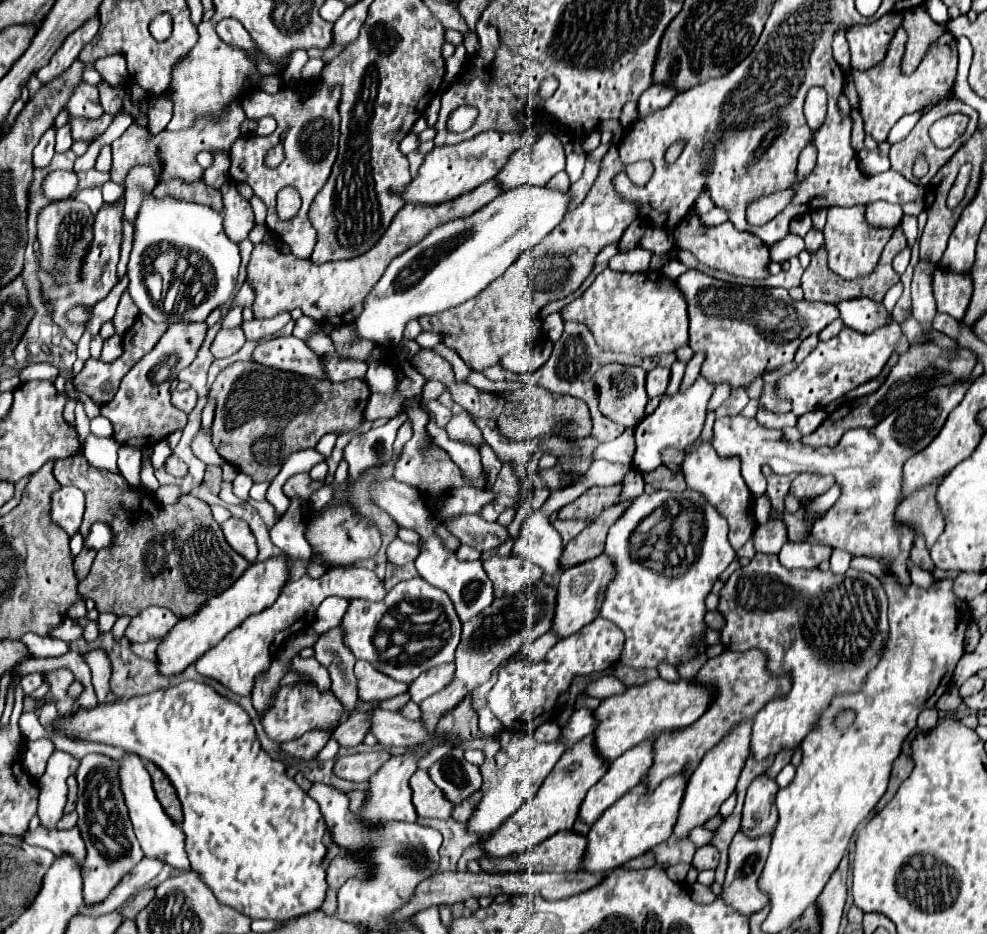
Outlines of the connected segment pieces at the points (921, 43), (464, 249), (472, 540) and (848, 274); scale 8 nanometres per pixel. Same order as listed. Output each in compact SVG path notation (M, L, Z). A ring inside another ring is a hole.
M915 7L911 13L905 13L903 29L909 35L907 53L903 55L903 73L909 75L919 67L929 47L945 33L945 27L937 25L921 7Z
M521 185L501 193L489 205L469 217L453 219L433 229L423 241L395 257L373 293L365 301L363 313L355 319L357 335L385 347L399 345L405 323L421 315L435 315L479 295L491 281L523 253L535 247L565 217L571 191L549 189L547 185Z
M461 515L455 521L447 521L445 527L451 529L451 533L455 533L463 545L469 545L481 553L491 553L509 539L507 527L487 523L479 515Z
M853 205L853 207L831 207L827 211L827 225L823 229L825 235L825 247L827 247L827 263L833 273L837 273L843 279L863 277L875 269L883 247L893 235L891 227L873 227L865 219L865 205Z

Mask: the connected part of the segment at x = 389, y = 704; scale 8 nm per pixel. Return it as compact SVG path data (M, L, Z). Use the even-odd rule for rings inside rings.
M408 692L399 695L399 697L393 697L393 699L389 699L389 701L381 701L379 705L383 707L383 709L389 709L389 711L401 711L403 709L403 705L410 701L411 697Z

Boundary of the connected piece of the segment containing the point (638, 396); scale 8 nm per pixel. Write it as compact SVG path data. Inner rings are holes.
M619 363L603 365L593 377L599 387L599 411L607 419L623 427L639 425L639 421L645 417L645 405L649 401L647 391L645 391L645 375L647 375L645 369L633 367L633 365L619 365Z

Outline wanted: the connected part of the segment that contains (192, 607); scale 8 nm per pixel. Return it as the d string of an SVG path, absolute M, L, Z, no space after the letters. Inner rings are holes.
M77 451L69 455L67 459L59 459L53 465L53 475L59 485L67 483L77 483L75 487L83 491L85 495L85 512L79 528L80 533L85 538L91 526L97 521L105 521L111 527L113 541L111 547L99 549L97 557L93 561L93 567L87 575L87 579L79 581L79 595L83 599L93 599L95 609L99 613L115 613L117 617L135 617L149 605L157 607L167 607L181 619L195 613L205 601L211 597L223 593L227 587L235 583L237 577L249 567L249 563L235 553L229 543L225 541L221 527L213 521L213 515L209 511L207 503L201 503L201 499L183 495L177 505L159 505L151 501L151 493L145 489L133 489L125 483L125 479L119 473L111 473L107 469L97 469L87 463L83 457L83 451Z

